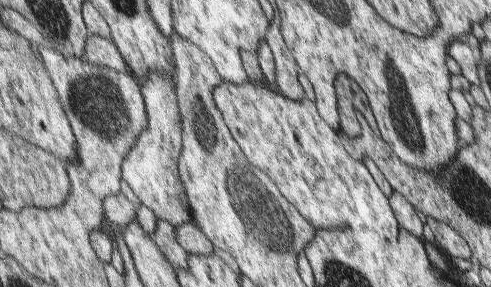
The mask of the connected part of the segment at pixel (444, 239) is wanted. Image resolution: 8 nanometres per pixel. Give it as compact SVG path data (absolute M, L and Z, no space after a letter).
M427 218L435 236L434 244L447 256L469 260L472 255L471 245L467 244L466 239L458 233L450 224Z

